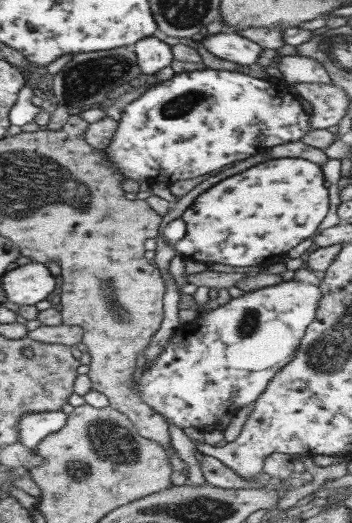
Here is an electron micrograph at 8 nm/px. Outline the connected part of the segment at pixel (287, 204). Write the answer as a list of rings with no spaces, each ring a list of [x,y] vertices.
[[[266,159],[243,172],[220,180],[198,195],[180,215],[185,224],[185,233],[174,243],[174,247],[184,258],[193,258],[202,263],[218,262],[234,267],[276,263],[276,259],[285,257],[296,245],[312,237],[328,217],[328,211],[335,210],[324,181],[322,167],[308,159]]]

